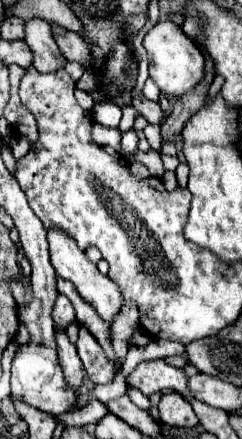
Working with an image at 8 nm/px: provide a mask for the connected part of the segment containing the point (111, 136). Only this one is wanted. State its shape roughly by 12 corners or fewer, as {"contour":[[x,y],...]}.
{"contour":[[94,124],[92,140],[120,148],[120,130]]}

